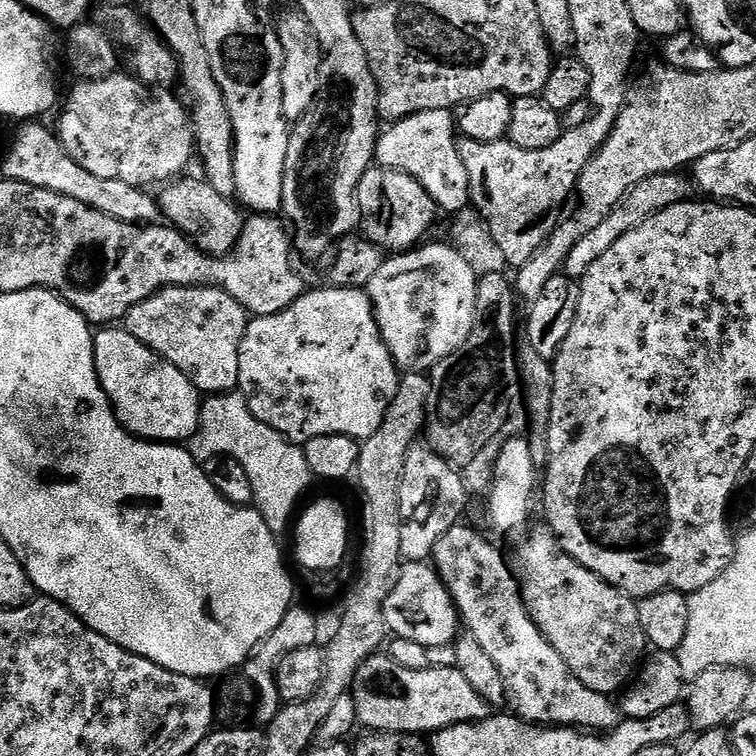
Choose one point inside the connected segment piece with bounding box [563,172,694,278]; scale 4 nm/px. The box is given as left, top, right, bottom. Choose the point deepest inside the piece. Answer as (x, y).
(657, 193)

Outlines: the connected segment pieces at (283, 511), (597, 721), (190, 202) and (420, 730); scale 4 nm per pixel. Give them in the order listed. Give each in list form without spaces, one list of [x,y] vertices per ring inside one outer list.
[[[239,391],[212,394],[201,403],[198,428],[186,447],[194,459],[201,462],[215,456],[229,456],[239,462],[250,478],[250,486],[254,486],[252,504],[262,514],[266,526],[277,534],[283,534],[287,528],[289,531],[297,511],[296,503],[307,490],[308,483],[313,483],[312,471],[306,466],[303,447],[266,426],[266,422],[258,422]]]
[[[467,522],[450,526],[442,538],[438,538],[438,546],[434,546],[430,557],[441,582],[448,587],[456,610],[460,614],[463,627],[476,639],[478,646],[486,650],[487,656],[498,666],[502,674],[502,682],[508,688],[510,704],[513,704],[515,715],[528,724],[543,724],[561,728],[578,728],[591,730],[597,734],[608,732],[616,727],[622,719],[622,713],[615,703],[612,704],[603,692],[595,692],[586,687],[578,678],[568,671],[566,662],[562,662],[562,654],[546,642],[546,638],[538,630],[538,626],[530,618],[528,608],[524,604],[524,593],[520,591],[520,581],[515,571],[504,561],[504,556],[483,536],[475,532]]]
[[[177,178],[159,189],[158,203],[163,219],[171,227],[180,229],[185,236],[195,238],[200,249],[209,256],[230,254],[244,233],[245,213],[229,197],[218,194],[218,190],[214,190],[214,186],[210,186],[207,180],[188,179]]]
[[[387,654],[371,656],[358,670],[350,689],[356,704],[356,718],[365,729],[374,732],[399,732],[409,736],[434,734],[446,726],[469,724],[485,720],[490,706],[462,678],[457,668],[434,668],[406,670],[398,666]]]

